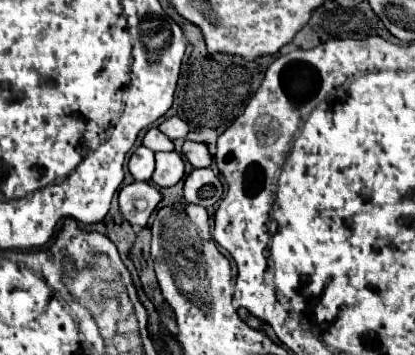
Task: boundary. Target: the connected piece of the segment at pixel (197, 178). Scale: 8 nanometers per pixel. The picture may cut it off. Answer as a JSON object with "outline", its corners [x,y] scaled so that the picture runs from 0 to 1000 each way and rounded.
{"outline":[[[465,476],[446,504],[446,561],[484,583],[513,583],[537,555],[537,515],[508,476]]]}

